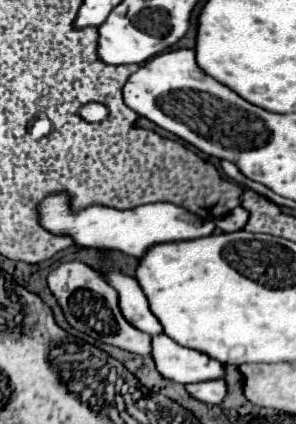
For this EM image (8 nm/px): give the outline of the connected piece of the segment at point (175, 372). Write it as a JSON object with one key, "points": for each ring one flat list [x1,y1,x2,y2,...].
{"points":[[152,335,152,359,160,375,182,385,220,379,224,375,222,363,206,353,182,347,166,335]]}

